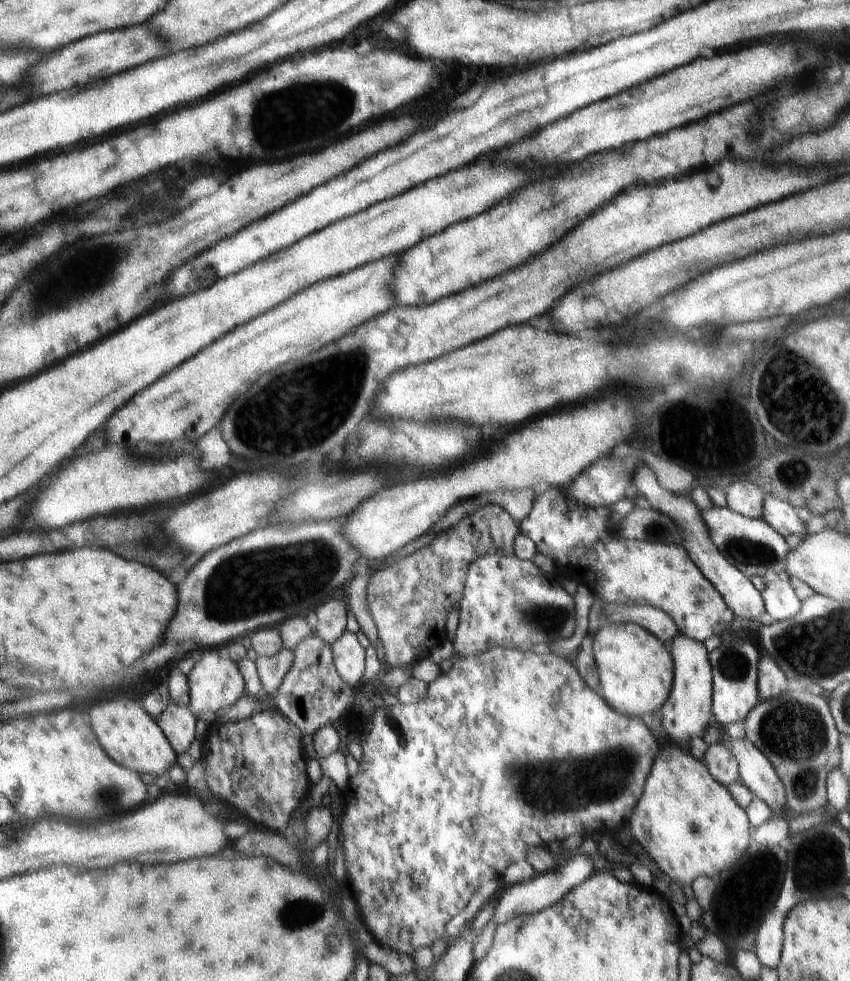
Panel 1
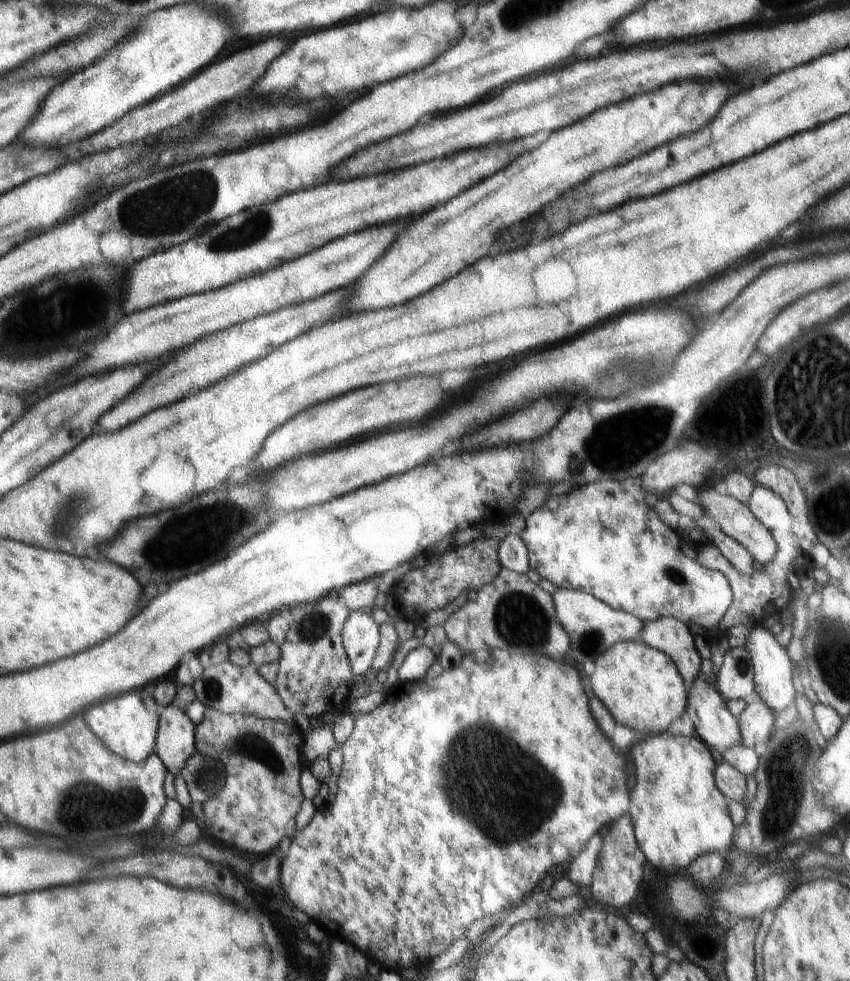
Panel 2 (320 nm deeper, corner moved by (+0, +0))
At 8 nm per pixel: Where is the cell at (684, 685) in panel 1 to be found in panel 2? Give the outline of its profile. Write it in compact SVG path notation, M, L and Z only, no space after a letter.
M662 617L643 624L642 638L653 649L669 656L685 684L701 674L701 658L694 646L690 626L674 617Z

